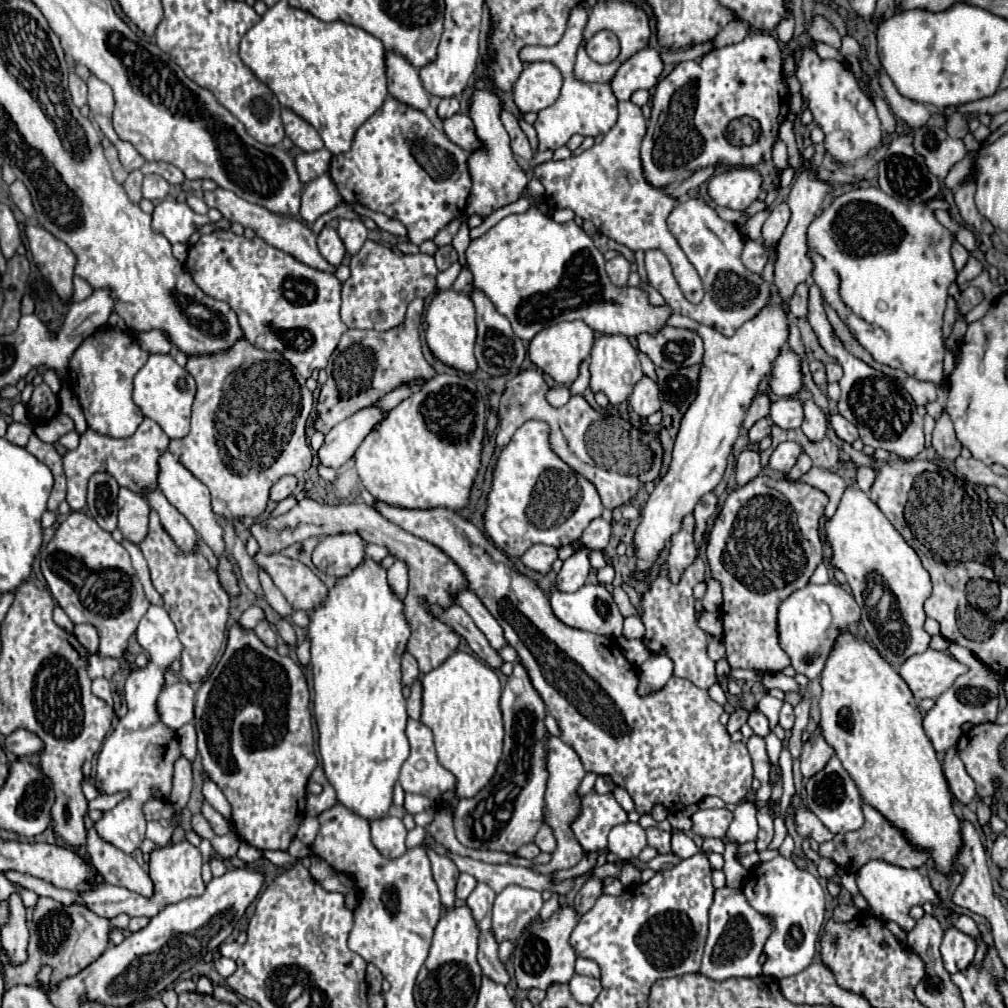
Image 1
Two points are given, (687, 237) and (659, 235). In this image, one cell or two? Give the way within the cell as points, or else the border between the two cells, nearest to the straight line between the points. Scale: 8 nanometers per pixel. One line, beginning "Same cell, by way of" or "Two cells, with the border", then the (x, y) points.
Two cells, with the border (704, 289), (698, 272), (688, 261), (686, 254), (682, 251), (678, 241), (676, 241), (676, 238), (667, 226), (669, 214), (673, 211), (678, 201)

